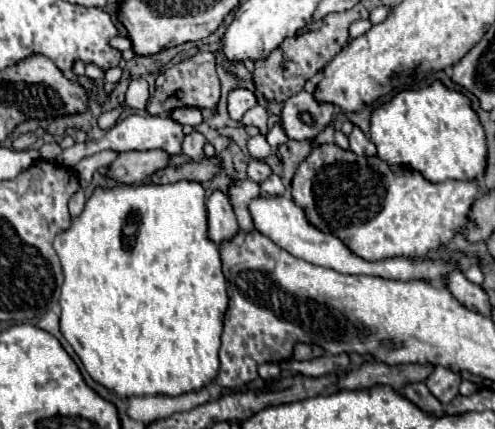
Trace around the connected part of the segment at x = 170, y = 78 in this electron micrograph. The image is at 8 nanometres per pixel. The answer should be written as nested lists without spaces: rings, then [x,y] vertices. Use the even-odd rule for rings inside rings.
[[[201,51],[195,57],[181,61],[169,69],[165,69],[157,77],[157,91],[151,103],[153,115],[167,115],[177,107],[199,107],[199,109],[213,109],[219,101],[219,79],[215,71],[215,55],[211,51]]]

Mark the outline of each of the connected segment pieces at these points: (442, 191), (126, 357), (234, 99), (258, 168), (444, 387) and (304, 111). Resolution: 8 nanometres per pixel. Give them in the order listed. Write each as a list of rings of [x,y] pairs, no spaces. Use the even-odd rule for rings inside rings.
[[[321,143],[315,145],[309,157],[299,165],[293,183],[291,183],[293,201],[307,213],[307,219],[321,231],[333,233],[349,245],[349,249],[367,259],[381,261],[387,257],[425,257],[431,251],[447,245],[457,229],[461,231],[467,225],[467,213],[479,193],[479,181],[443,181],[431,183],[419,171],[389,165],[377,155],[359,157],[353,151],[341,149],[337,143]]]
[[[177,181],[169,185],[115,185],[115,187],[95,187],[93,195],[87,199],[83,211],[71,219],[69,229],[61,231],[53,247],[61,259],[65,283],[61,289],[61,333],[71,343],[79,359],[83,361],[87,373],[107,389],[115,391],[121,397],[135,395],[181,395],[205,387],[217,375],[219,367],[219,347],[223,331],[223,315],[227,311],[227,291],[225,277],[221,271],[221,259],[217,245],[207,237],[207,209],[205,209],[205,191],[197,181]]]
[[[235,87],[235,89],[229,91],[227,105],[229,105],[231,119],[233,121],[241,121],[241,117],[245,115],[245,111],[257,105],[257,97],[255,97],[253,91],[249,91],[245,87]]]
[[[249,161],[249,165],[247,165],[247,175],[255,183],[263,183],[271,173],[273,171],[265,161]]]
[[[435,367],[433,375],[429,375],[429,379],[425,381],[429,391],[441,401],[441,403],[449,403],[457,393],[459,393],[459,383],[461,383],[461,375],[451,371],[449,367]]]
[[[301,91],[283,103],[281,125],[289,139],[309,141],[329,127],[333,111],[331,103],[319,103],[311,93]]]

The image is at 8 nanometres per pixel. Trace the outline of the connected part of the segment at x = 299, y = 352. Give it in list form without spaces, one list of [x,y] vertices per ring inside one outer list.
[[[297,343],[293,351],[295,359],[313,359],[317,355],[323,355],[323,349],[317,345],[307,345],[307,343]]]

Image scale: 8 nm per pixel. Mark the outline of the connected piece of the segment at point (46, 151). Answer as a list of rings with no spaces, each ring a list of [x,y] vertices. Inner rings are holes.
[[[57,142],[44,143],[40,148],[41,157],[44,159],[56,159],[62,151]]]

